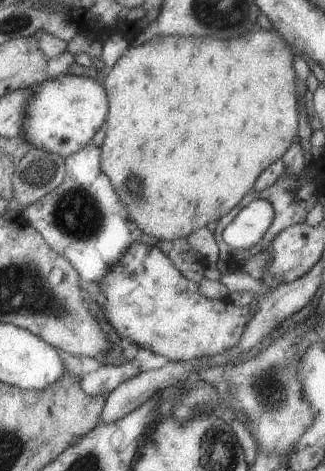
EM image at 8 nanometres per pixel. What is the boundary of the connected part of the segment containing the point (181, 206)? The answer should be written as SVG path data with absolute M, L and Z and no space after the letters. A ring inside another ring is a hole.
M253 29L247 35L235 39L209 39L209 37L179 37L165 35L149 40L141 45L130 44L127 53L119 57L111 71L102 79L101 85L107 93L108 113L106 132L101 143L99 167L113 187L119 202L127 209L132 221L143 234L161 241L175 241L191 235L195 229L218 221L226 215L242 197L252 189L256 178L291 146L297 139L297 99L295 99L295 78L291 49L277 32Z

